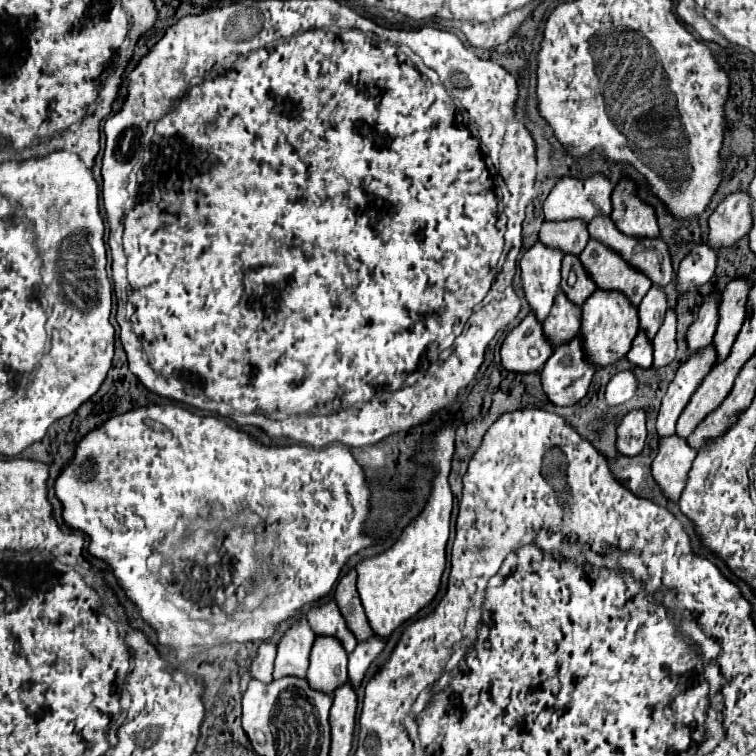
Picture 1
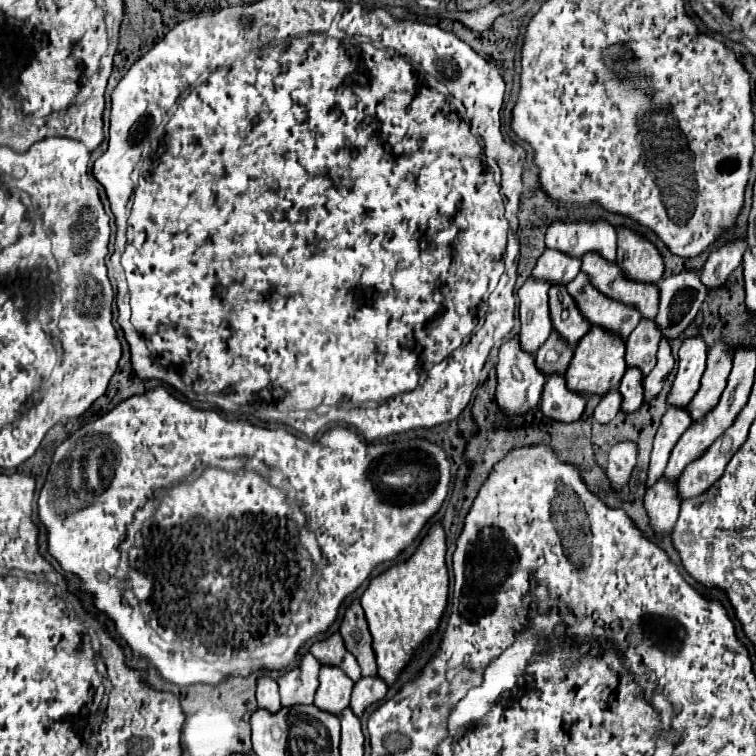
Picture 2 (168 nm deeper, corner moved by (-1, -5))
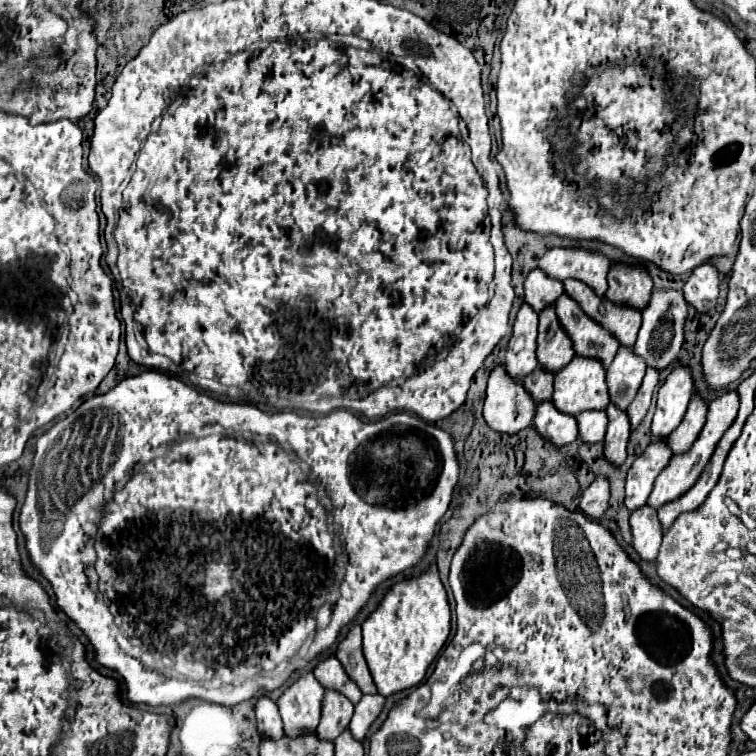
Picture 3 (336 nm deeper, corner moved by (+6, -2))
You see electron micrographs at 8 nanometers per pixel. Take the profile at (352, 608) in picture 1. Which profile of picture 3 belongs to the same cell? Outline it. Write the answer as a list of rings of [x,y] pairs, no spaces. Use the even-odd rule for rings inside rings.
[[[358,623],[352,625],[348,635],[338,643],[336,657],[344,665],[346,673],[352,677],[352,681],[358,683],[362,693],[376,693],[376,685],[372,681],[366,659],[362,655],[362,633],[360,633]]]

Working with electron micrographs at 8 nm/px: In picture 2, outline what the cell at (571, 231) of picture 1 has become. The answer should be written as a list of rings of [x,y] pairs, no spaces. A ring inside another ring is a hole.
[[[547,248],[537,260],[531,276],[535,276],[535,280],[545,280],[551,286],[569,284],[579,274],[579,262],[581,260],[571,260],[571,256],[563,256],[563,252]]]

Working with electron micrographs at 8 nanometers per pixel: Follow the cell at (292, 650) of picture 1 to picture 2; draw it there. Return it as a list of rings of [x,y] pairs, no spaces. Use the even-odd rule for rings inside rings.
[[[305,654],[297,668],[283,672],[281,678],[277,680],[281,704],[283,706],[313,704],[315,690],[319,688],[319,668],[321,664],[311,654]]]

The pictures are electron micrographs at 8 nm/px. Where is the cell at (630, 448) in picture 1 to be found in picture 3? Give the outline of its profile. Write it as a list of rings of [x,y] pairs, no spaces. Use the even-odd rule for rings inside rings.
[[[598,475],[592,481],[592,485],[584,491],[580,507],[586,515],[598,519],[608,509],[608,501],[610,501],[610,481],[608,481],[608,477]]]

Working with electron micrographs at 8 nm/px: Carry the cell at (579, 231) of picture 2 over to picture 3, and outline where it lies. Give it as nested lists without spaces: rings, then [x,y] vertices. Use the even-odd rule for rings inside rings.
[[[552,247],[540,257],[538,267],[554,279],[564,281],[574,277],[588,283],[598,295],[606,293],[610,261],[600,251],[588,251],[582,247]]]

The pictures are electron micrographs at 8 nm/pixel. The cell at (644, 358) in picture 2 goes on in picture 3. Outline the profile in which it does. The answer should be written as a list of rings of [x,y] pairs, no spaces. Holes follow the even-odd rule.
[[[618,349],[612,365],[608,367],[608,391],[610,391],[610,401],[614,401],[620,409],[626,409],[646,373],[644,361],[632,353],[632,349]]]

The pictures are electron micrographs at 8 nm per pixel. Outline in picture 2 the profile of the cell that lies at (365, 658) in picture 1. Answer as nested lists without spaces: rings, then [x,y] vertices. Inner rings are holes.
[[[361,678],[359,684],[355,684],[353,696],[351,696],[351,710],[353,710],[353,714],[357,718],[361,718],[363,712],[371,704],[383,700],[385,694],[387,694],[387,686],[385,686],[385,682],[381,678]]]

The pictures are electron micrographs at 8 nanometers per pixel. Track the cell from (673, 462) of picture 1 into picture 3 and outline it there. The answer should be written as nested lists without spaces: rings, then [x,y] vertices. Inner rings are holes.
[[[642,505],[640,509],[632,511],[630,527],[632,527],[634,549],[640,553],[642,559],[654,561],[662,541],[662,527],[656,509],[648,509],[648,505]]]

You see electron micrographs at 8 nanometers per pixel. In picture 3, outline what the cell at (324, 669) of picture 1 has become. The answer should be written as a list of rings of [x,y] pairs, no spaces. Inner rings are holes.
[[[324,689],[320,725],[316,727],[320,739],[334,741],[348,727],[352,713],[354,713],[354,705],[348,701],[348,697],[332,689]]]

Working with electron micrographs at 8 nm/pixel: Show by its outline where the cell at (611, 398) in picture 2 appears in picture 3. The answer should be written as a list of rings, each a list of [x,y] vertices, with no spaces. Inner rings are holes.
[[[588,411],[588,413],[580,413],[578,419],[578,431],[580,431],[580,439],[586,443],[598,443],[604,439],[606,435],[606,413],[604,411]]]

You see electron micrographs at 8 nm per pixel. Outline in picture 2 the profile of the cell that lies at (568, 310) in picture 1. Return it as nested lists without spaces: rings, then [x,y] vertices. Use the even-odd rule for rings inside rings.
[[[551,332],[551,336],[547,338],[547,344],[543,344],[543,348],[539,348],[535,356],[537,370],[543,372],[545,376],[551,376],[551,374],[563,376],[571,356],[573,356],[573,350],[567,348],[567,344],[563,344],[563,340],[559,340],[559,336]]]

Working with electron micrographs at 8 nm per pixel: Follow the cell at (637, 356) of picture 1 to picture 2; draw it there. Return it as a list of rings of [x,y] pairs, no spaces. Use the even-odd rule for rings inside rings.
[[[627,368],[621,384],[619,384],[619,394],[623,396],[621,410],[625,414],[633,414],[641,408],[643,404],[643,386],[641,386],[641,374],[635,368]]]

